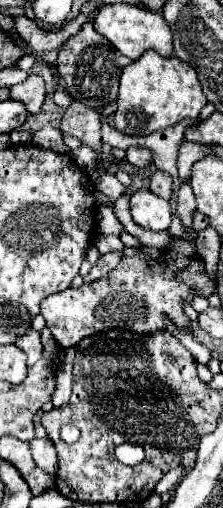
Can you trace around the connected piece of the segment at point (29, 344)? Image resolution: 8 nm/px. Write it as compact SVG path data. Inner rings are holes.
M30 330L28 334L20 336L16 340L16 346L26 352L28 366L34 366L40 360L40 356L42 356L42 342L40 342L40 334L36 330Z

